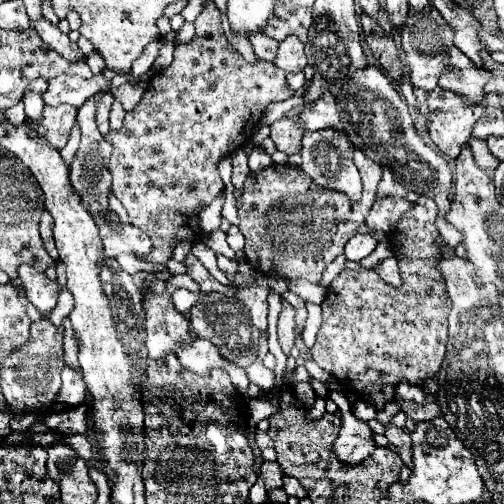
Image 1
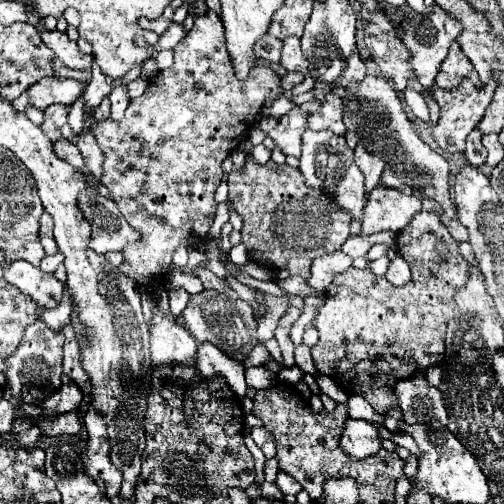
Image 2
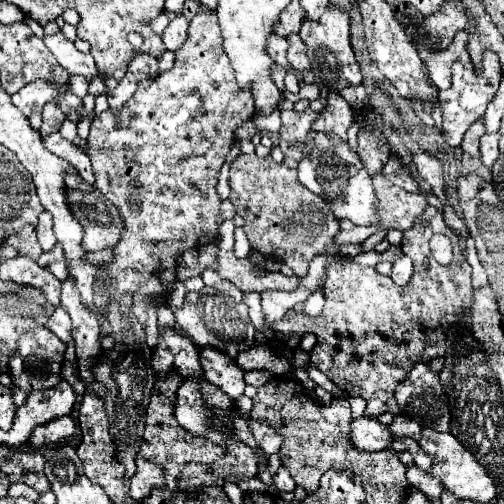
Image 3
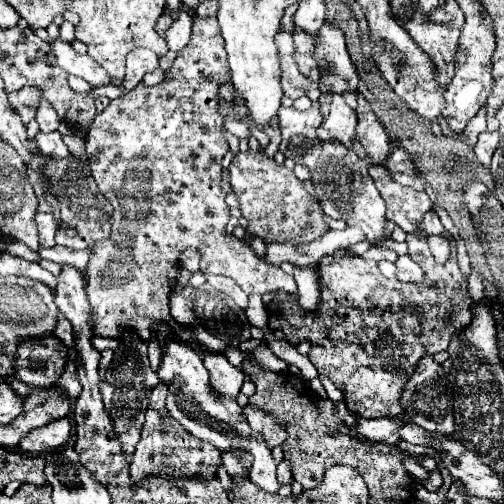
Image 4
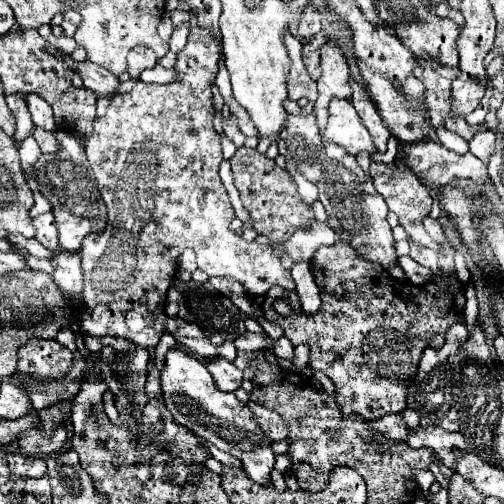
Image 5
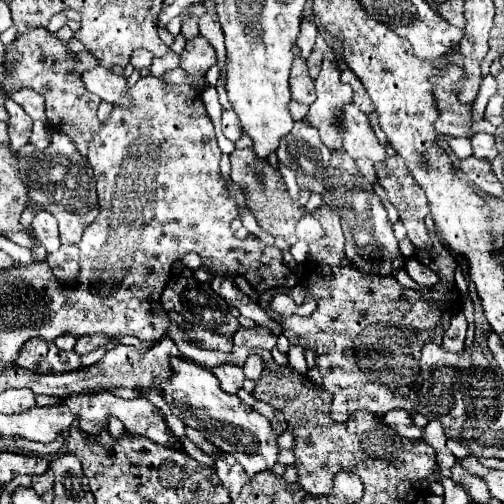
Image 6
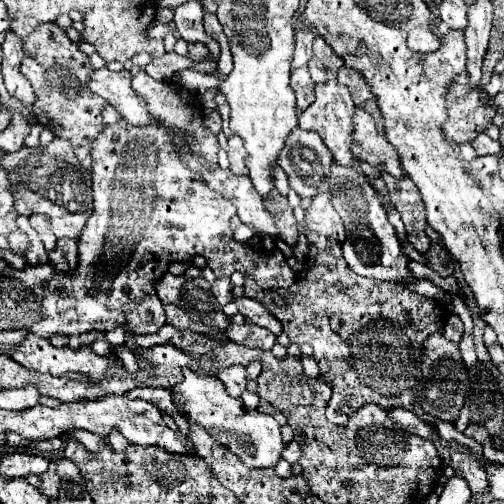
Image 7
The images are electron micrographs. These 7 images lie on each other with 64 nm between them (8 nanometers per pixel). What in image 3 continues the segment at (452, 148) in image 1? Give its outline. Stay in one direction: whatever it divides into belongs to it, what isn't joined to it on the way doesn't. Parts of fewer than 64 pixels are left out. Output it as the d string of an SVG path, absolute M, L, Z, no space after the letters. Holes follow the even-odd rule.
M484 52L484 72L482 74L474 74L466 68L456 68L454 70L454 78L452 78L452 88L438 92L438 100L440 100L440 108L444 114L442 120L442 136L444 136L444 144L450 148L460 148L462 146L462 136L464 132L484 116L484 110L488 106L488 102L494 98L496 88L502 80L502 68L498 62L498 56L494 52Z

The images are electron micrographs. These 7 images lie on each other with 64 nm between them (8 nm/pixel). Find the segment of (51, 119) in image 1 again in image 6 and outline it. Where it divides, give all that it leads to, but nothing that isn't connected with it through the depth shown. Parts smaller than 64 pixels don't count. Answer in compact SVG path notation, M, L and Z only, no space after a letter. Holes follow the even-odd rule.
M22 88L22 90L14 92L14 94L10 94L10 98L14 98L14 100L28 112L28 116L30 116L32 120L40 120L46 128L50 126L50 124L48 124L48 118L46 118L44 98L42 98L38 92L34 92L34 90L30 90L30 88Z

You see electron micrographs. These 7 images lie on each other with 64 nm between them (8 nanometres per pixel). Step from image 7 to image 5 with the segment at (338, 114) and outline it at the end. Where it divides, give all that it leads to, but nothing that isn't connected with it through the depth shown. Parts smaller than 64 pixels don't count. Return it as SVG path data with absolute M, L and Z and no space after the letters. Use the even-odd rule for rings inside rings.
M328 40L320 48L320 68L322 76L318 80L318 100L314 104L314 112L318 118L318 128L324 130L324 124L328 120L328 104L336 98L348 98L352 96L350 88L350 68L346 64L346 58L342 54L342 48Z

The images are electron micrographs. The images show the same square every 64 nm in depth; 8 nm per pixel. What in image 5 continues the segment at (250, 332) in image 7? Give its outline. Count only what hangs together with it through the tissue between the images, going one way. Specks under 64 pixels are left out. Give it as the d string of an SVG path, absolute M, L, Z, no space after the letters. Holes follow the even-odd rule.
M246 332L234 344L236 344L236 348L240 352L258 352L258 350L264 350L264 348L272 348L274 340L270 336L266 336L266 334L250 334L250 332Z

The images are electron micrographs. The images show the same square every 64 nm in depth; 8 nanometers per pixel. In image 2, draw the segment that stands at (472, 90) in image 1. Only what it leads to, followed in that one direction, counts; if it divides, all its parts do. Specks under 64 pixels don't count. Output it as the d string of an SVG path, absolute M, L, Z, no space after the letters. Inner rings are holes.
M454 42L450 46L450 52L448 52L448 58L442 62L442 68L440 68L440 74L436 76L436 84L440 88L456 88L464 78L472 80L472 84L476 88L480 88L480 80L478 80L478 74L472 66L472 62L466 58L466 54L462 52L462 48Z

